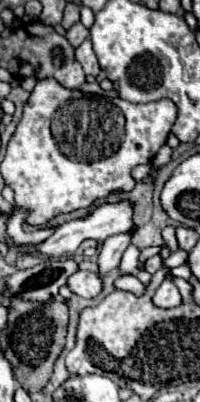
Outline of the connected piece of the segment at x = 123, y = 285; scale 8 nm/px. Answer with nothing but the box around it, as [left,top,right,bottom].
[115,275,145,297]

